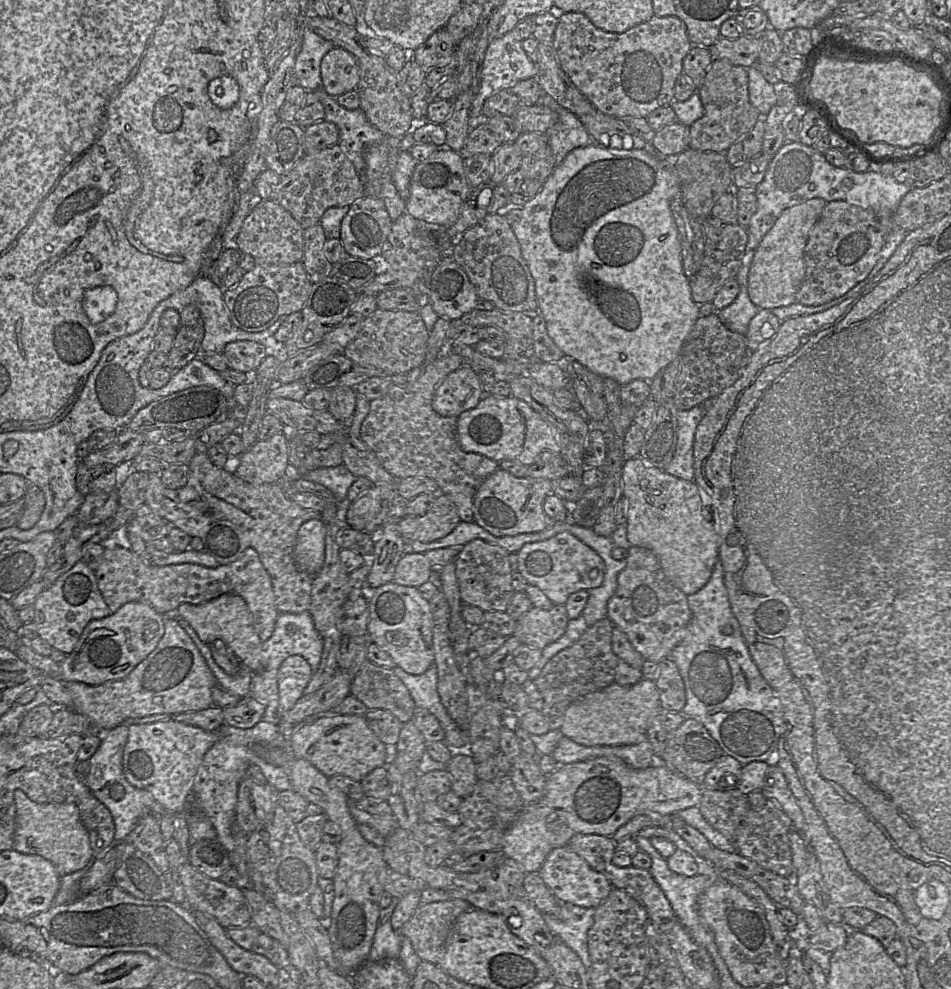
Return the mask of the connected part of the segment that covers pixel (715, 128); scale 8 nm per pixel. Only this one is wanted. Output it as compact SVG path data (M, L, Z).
M726 59L712 60L697 92L704 114L689 126L689 148L693 150L726 153L730 146L748 133L760 119L759 111L749 100L746 67L733 65Z

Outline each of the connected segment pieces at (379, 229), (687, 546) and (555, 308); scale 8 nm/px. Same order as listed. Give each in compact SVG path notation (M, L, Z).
M365 196L352 203L340 225L339 240L345 259L371 261L380 254L392 222L378 197Z
M641 458L626 459L622 471L623 497L628 499L627 537L632 546L652 551L667 580L686 595L700 591L710 580L720 560L720 537L714 529L711 499L694 481L677 478L645 463Z
M593 144L572 150L553 169L536 196L523 206L509 207L502 211L519 243L522 258L534 280L537 311L546 323L549 337L567 360L576 360L591 372L602 378L614 379L621 386L636 379L652 381L679 355L700 317L700 307L693 301L690 281L683 269L679 232L670 207L673 199L682 199L680 181L675 169L675 157L657 159L645 149L616 150Z

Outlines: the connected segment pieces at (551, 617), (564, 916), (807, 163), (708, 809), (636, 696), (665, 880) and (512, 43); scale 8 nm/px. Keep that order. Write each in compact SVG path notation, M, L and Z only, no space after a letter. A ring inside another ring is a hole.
M564 606L549 610L532 607L516 622L513 636L522 645L542 652L565 633L568 621Z
M563 903L558 914L543 914L551 933L577 954L587 970L590 967L587 935L594 923L594 916L594 908L585 909Z
M800 141L785 142L769 162L764 179L754 190L757 197L757 210L747 227L748 242L742 265L736 276L740 291L730 305L718 312L721 321L730 331L746 335L751 319L759 311L748 294L748 275L753 256L763 237L785 209L812 198L822 198L827 202L844 200L871 209L877 216L891 216L903 196L910 190L908 185L896 181L890 175L884 175L871 168L865 172L855 172L846 167L836 167L827 161L825 152L820 152L813 146L805 145Z
M703 790L699 809L707 823L731 843L735 853L781 877L797 877L790 844L793 824L775 800L767 799L762 792L745 795L735 790Z
M641 679L629 686L612 684L573 701L565 710L559 730L562 737L586 747L634 745L647 740L650 722L660 712L664 711L654 681Z
M643 851L646 852L651 858L652 864L651 868L649 869L651 877L663 891L682 925L685 928L698 926L700 923L700 918L697 913L697 898L706 888L714 885L719 878L710 878L706 875L697 875L694 877L678 875L668 868L667 860L665 860L663 857L653 857L647 851Z
M506 33L488 43L479 71L479 90L469 109L469 130L482 122L482 108L486 99L503 88L513 86L520 80L537 77L538 67L526 55L521 41Z

